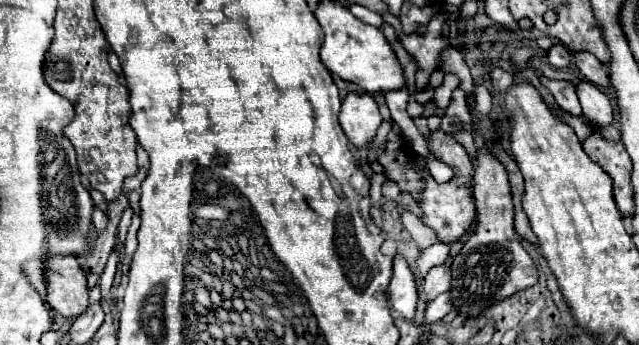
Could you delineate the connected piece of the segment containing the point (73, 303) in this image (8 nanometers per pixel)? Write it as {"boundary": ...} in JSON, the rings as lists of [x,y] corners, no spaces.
{"boundary":[[[47,255],[45,283],[49,305],[63,317],[75,319],[87,309],[87,275],[75,255]]]}

